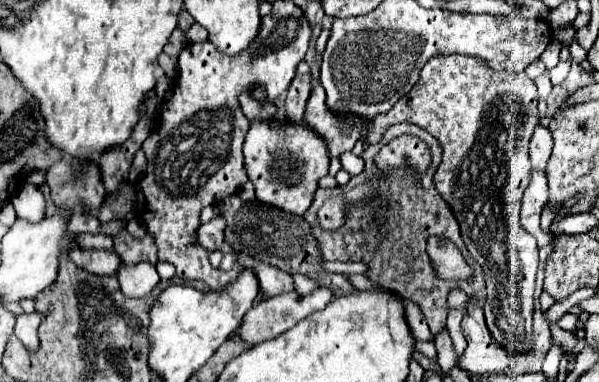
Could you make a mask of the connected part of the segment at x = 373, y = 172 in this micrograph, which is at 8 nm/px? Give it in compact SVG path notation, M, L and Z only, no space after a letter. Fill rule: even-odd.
M408 123L396 124L385 132L382 140L378 144L366 146L362 158L365 162L364 171L358 176L351 177L350 181L345 186L337 186L333 188L333 190L323 190L323 188L319 188L319 190L315 192L315 200L313 200L311 208L309 208L307 214L305 214L305 220L309 222L309 226L311 226L311 230L313 230L313 238L317 238L317 246L319 246L319 252L321 252L321 258L323 258L323 260L365 262L367 268L369 268L369 270L365 272L365 276L367 276L369 280L375 280L375 282L379 282L381 286L385 286L387 290L391 290L391 292L395 292L395 294L399 294L399 296L403 296L403 298L413 300L413 302L423 310L423 314L425 314L425 318L427 318L427 324L429 324L429 328L431 328L431 334L433 334L433 338L435 338L437 334L441 334L441 332L447 328L447 324L445 324L447 314L449 314L449 308L447 308L447 294L449 294L451 288L459 288L459 286L457 286L457 284L443 284L443 282L439 282L439 278L437 278L435 272L431 270L431 262L429 262L429 258L427 258L427 254L425 254L425 242L427 242L429 236L437 234L437 236L445 236L445 238L453 240L453 242L459 246L459 250L463 252L463 256L465 256L465 260L469 262L469 266L475 268L475 278L473 278L471 282L467 282L467 284L461 284L461 290L463 290L463 292L475 294L475 292L483 292L483 290L485 290L483 270L481 270L481 266L469 256L469 252L467 252L467 248L465 248L465 242L461 240L461 234L459 234L459 224L457 224L457 220L455 220L455 216L453 216L449 204L441 198L441 194L439 194L439 192L435 190L435 186L433 186L433 174L437 172L437 166L441 164L441 144L439 144L429 132L421 130L419 126L413 126L413 124ZM405 132L423 138L423 140L429 144L431 152L433 152L433 164L429 166L427 174L424 174L421 179L415 176L415 171L412 168L408 168L408 165L403 165L402 168L389 170L387 172L382 172L375 166L374 157L383 145L387 144L391 139L405 134ZM367 180L373 182L377 186L379 198L373 198L371 202L359 202L353 206L353 208L349 208L349 210L347 210L347 224L345 224L341 230L337 230L337 232L323 232L323 230L319 228L319 224L317 224L317 210L323 206L323 202L325 202L329 196L341 196L346 194L348 191L357 187L359 184L365 183Z

